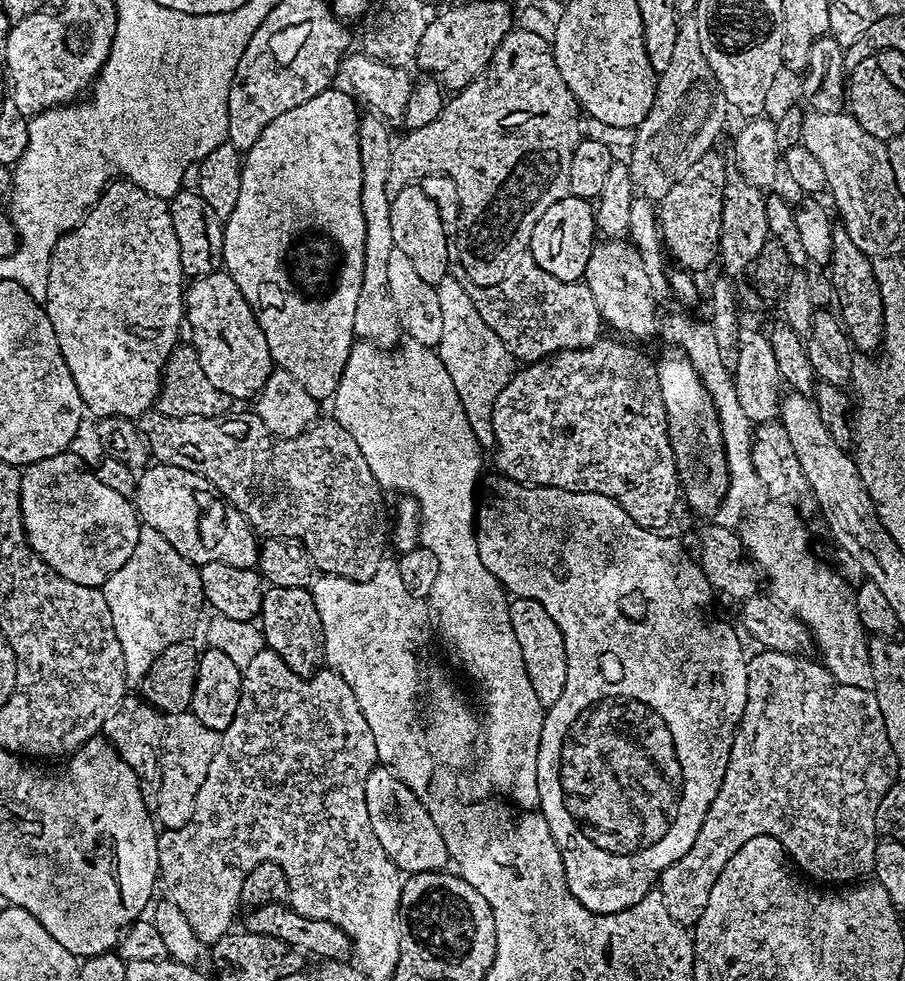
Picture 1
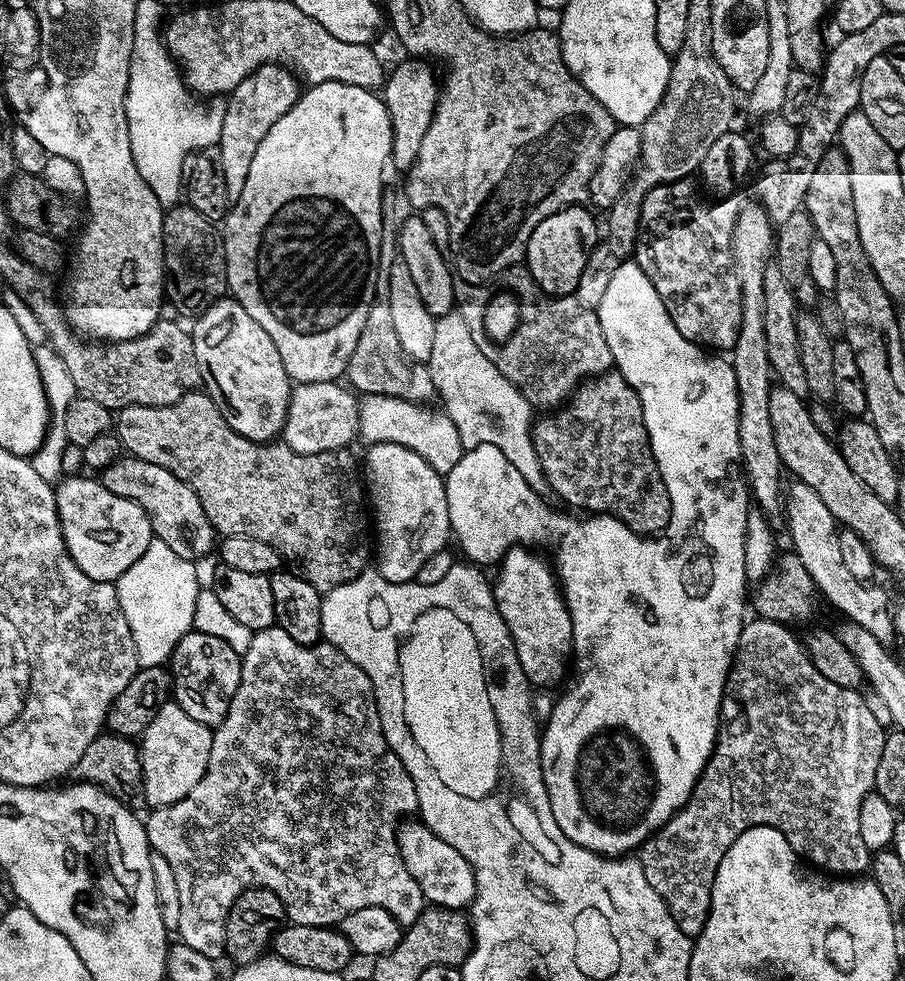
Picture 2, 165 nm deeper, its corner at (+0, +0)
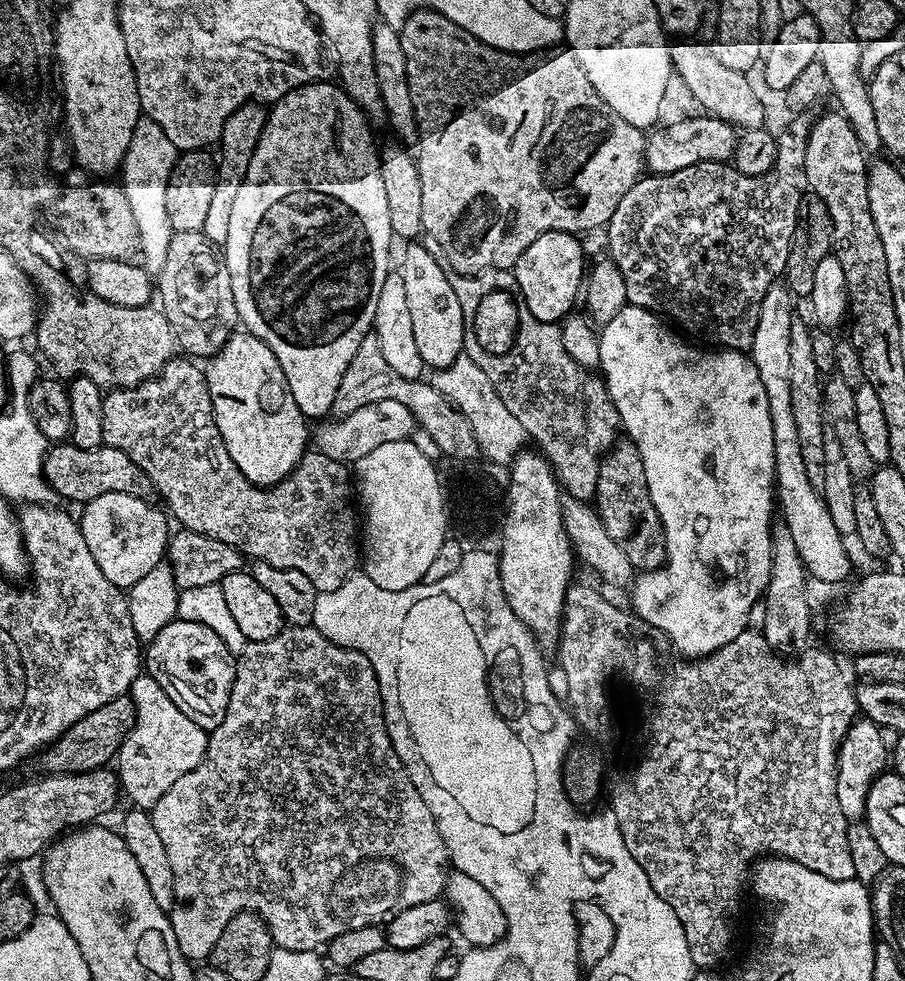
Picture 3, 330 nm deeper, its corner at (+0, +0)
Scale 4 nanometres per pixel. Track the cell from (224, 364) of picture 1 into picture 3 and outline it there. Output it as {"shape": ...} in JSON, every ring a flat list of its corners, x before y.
{"shape":[[237,330,207,361,204,383,208,386,218,434,222,434,234,466,246,474,249,482,262,488,286,479,309,447,310,424,298,410,294,394,290,394,286,374,282,374,274,350,254,333]]}

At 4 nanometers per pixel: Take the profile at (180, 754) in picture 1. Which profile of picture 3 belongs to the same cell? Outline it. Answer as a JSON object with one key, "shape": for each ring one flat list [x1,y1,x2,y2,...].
{"shape":[[147,674,137,676,132,683,130,695,136,707,136,721,130,734,122,742,114,761,114,771,119,779,123,795,125,797,128,795,135,807,150,810,156,805,158,798,162,798,162,794,166,794,166,790,170,790,170,786,174,786,174,782,182,778,182,774,190,774,190,770,194,770,194,766,202,762,209,733,199,728,194,722,190,722,190,718,186,718,186,714,182,714,182,710,178,710,174,702,170,702,166,690,162,690,162,686,158,686,158,682,154,682,152,676]]}

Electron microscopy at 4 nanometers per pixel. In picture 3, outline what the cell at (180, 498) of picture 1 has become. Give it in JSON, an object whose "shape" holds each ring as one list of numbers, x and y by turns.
{"shape":[[71,442,53,443,45,454,44,479,47,480,49,487,52,488,52,491,54,491,60,500,80,500,79,502,87,502,98,498,102,494,130,494,131,496,148,500,154,492,150,478,146,478,146,473,142,471,142,466,137,466,130,458,130,454,107,446,82,450,78,446,74,446]]}

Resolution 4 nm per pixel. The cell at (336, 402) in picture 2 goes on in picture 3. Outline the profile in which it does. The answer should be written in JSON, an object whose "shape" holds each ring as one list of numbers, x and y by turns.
{"shape":[[387,400,386,402,370,402,366,406,362,406,358,410,354,410,350,414,339,418,328,418,323,422,317,423,314,428,314,444,322,454,326,454,335,460,343,460,345,462,355,462,366,458,366,454,370,454,386,442,402,442,403,440,412,440,414,434,412,431,417,431,418,425,414,414,410,410,406,410,406,406,402,406,402,402,394,402]]}

